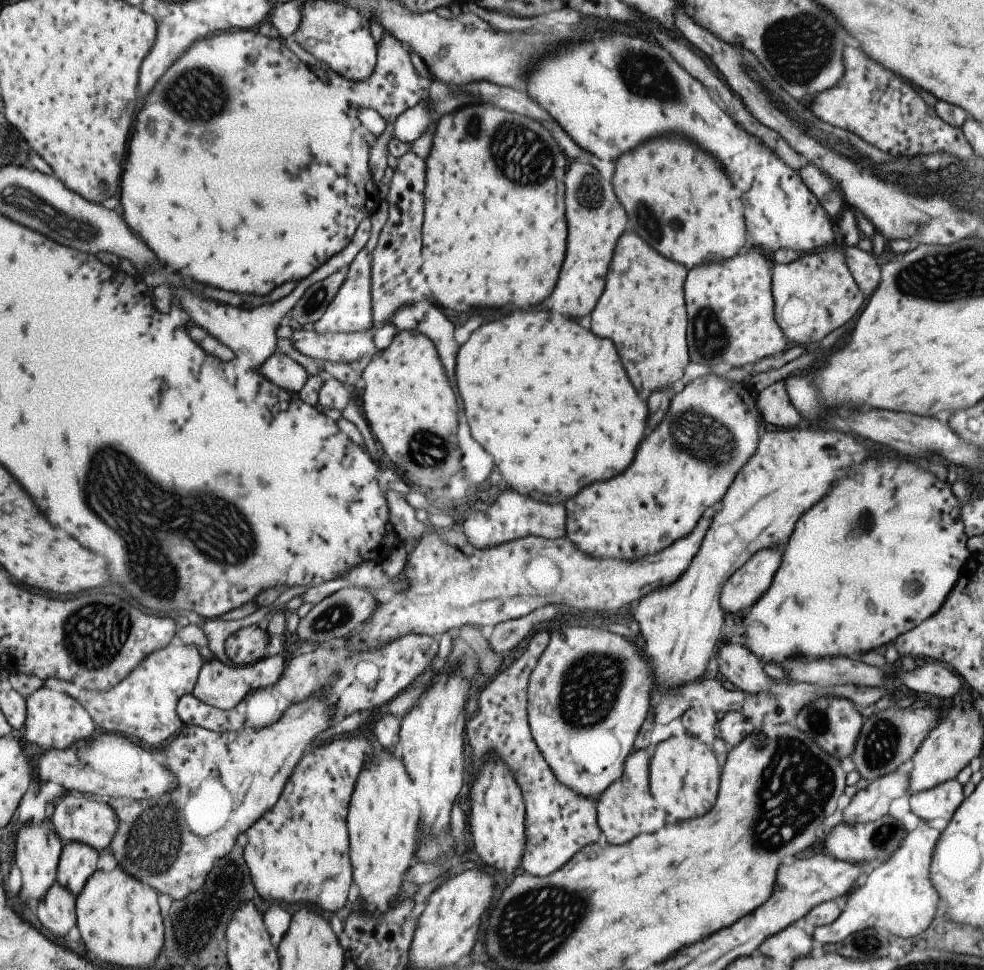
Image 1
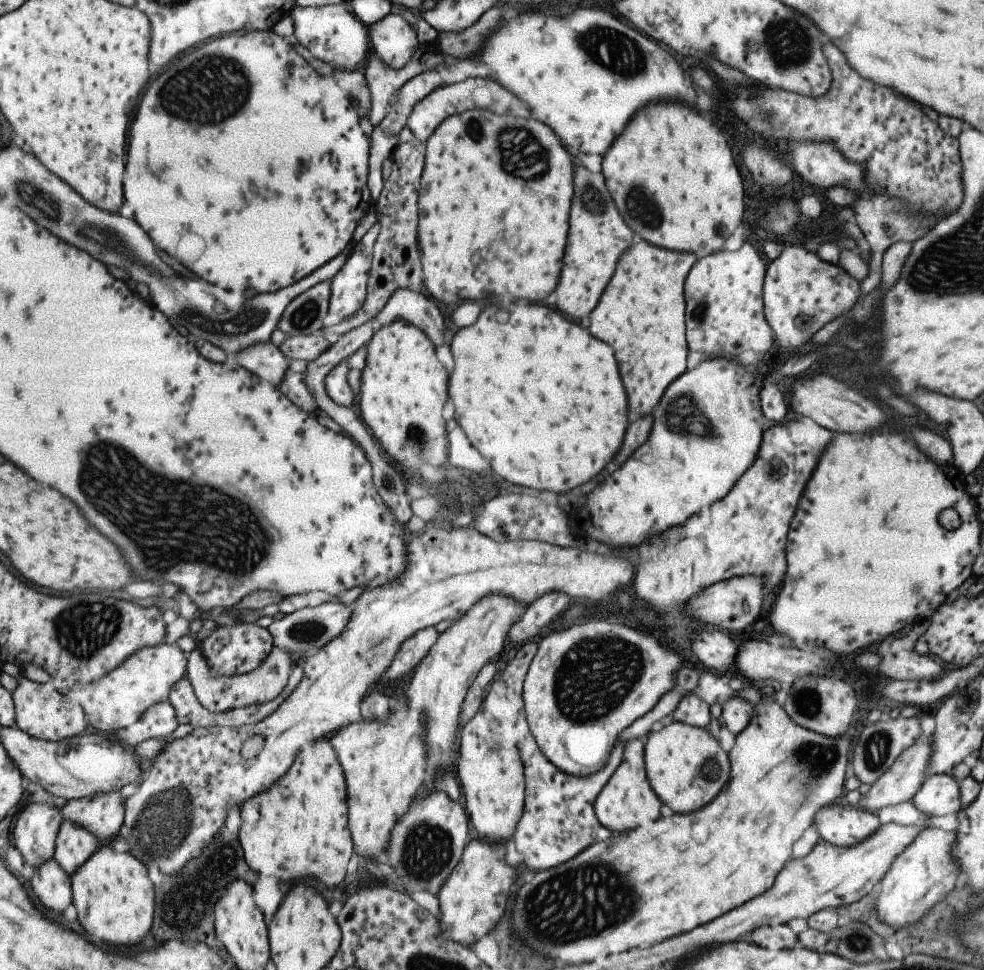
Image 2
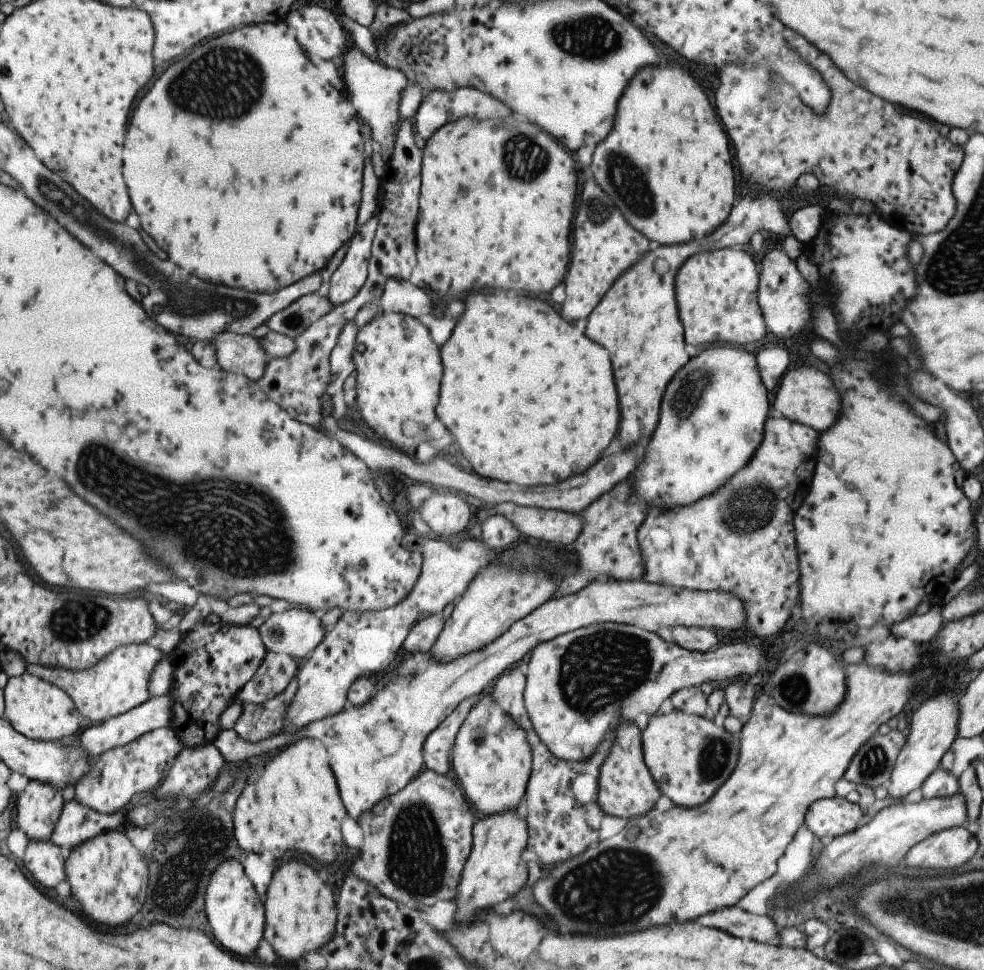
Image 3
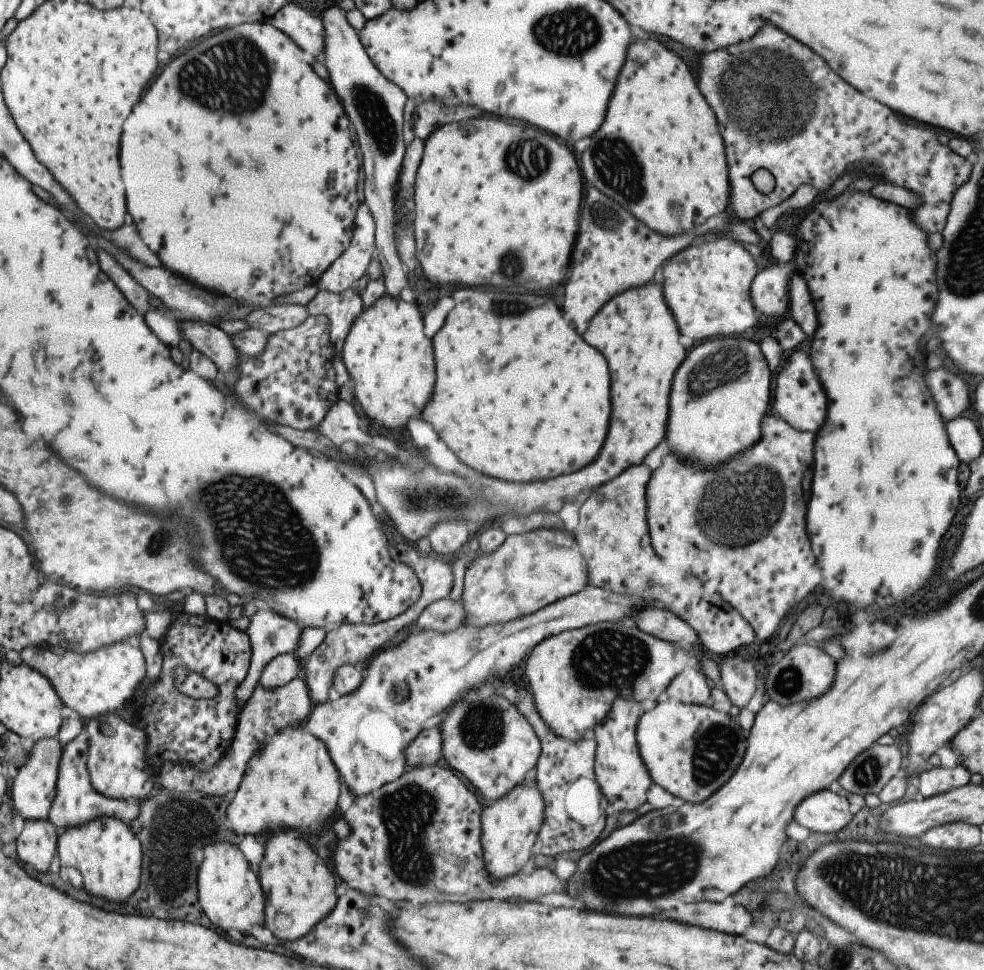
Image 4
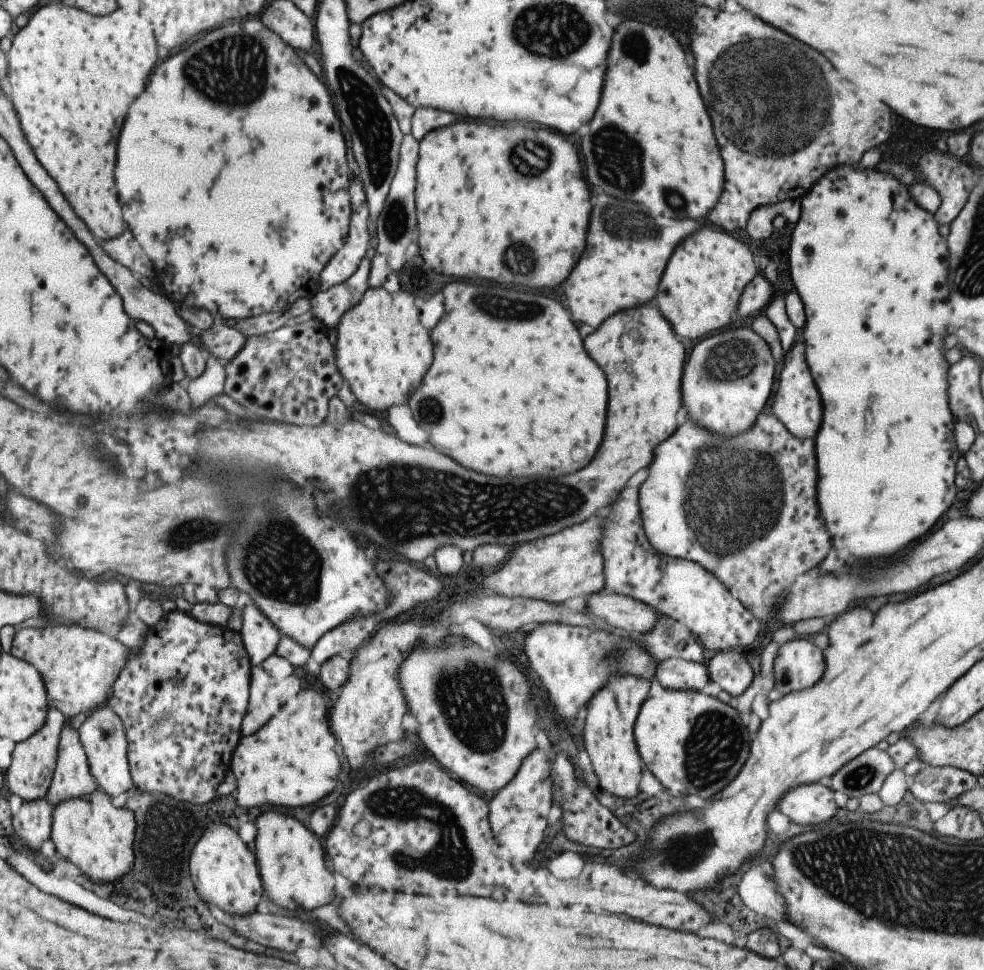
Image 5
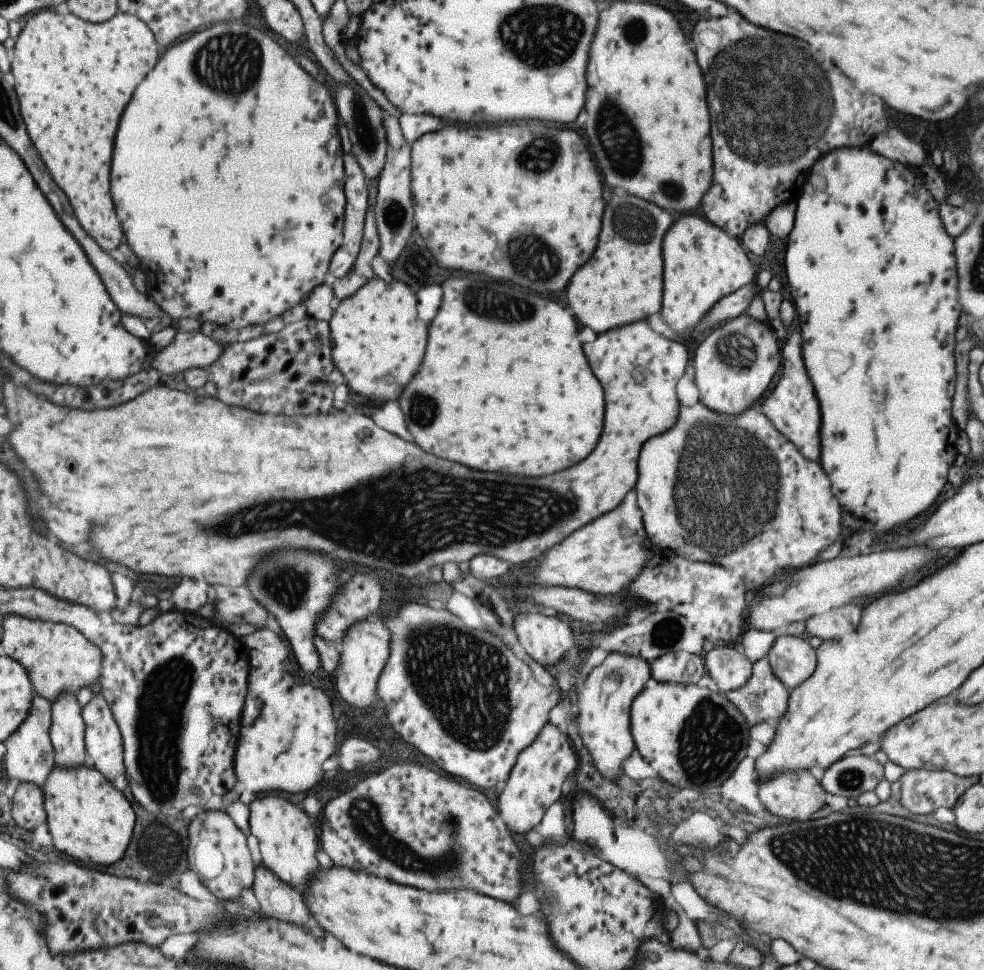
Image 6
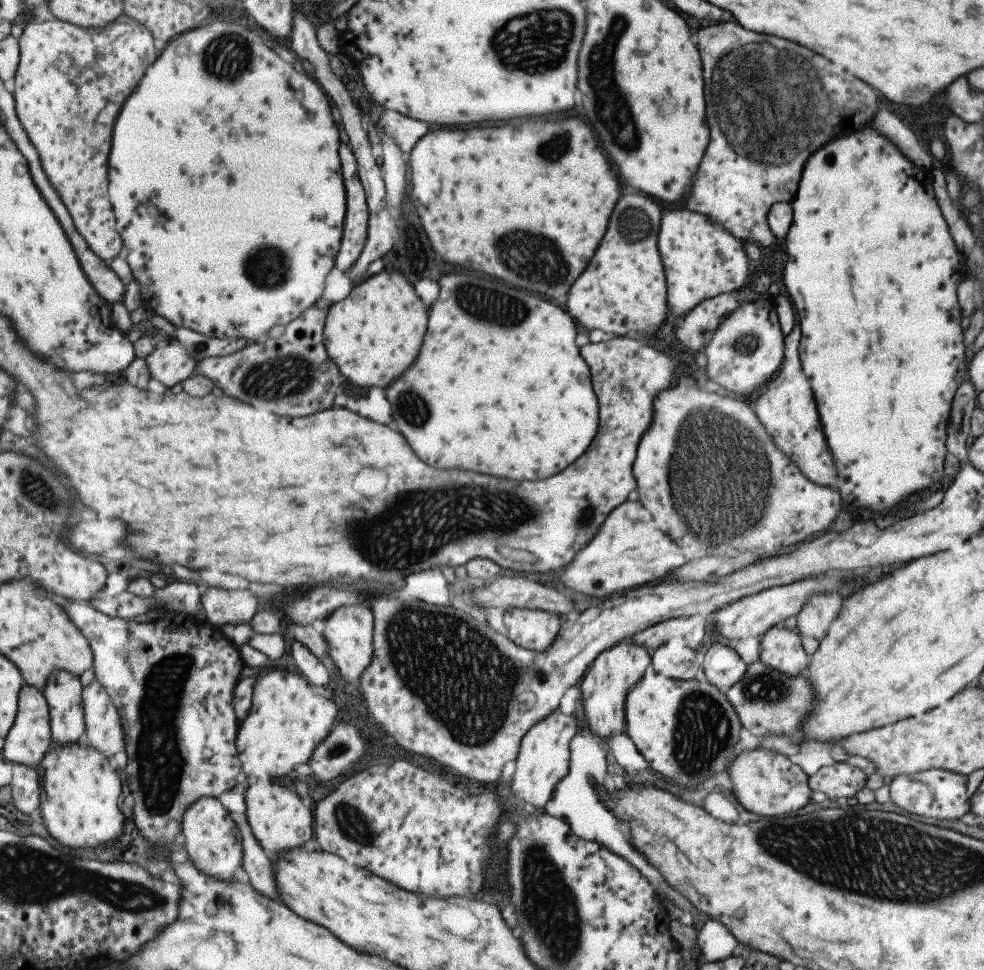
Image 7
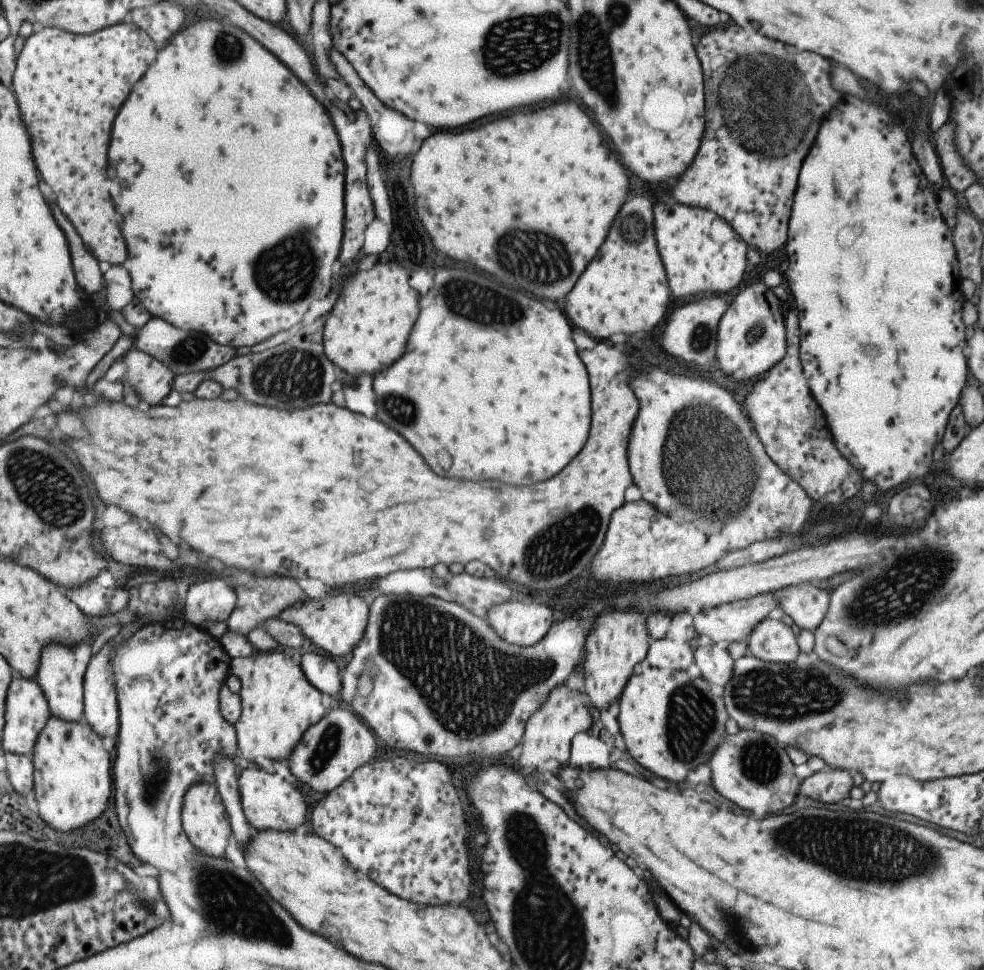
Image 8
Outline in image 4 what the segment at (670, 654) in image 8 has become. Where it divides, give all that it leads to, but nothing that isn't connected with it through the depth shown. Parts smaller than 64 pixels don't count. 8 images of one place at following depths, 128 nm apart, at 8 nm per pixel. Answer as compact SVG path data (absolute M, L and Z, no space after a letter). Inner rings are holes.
M687 669L671 677L666 686L666 694L670 701L703 705L710 698L710 684L701 671Z

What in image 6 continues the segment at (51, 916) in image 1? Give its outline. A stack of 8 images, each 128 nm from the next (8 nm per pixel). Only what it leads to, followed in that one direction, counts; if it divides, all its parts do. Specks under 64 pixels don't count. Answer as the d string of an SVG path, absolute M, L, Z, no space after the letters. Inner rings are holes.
M18 782L13 794L10 813L15 824L27 830L46 820L42 792L33 783Z

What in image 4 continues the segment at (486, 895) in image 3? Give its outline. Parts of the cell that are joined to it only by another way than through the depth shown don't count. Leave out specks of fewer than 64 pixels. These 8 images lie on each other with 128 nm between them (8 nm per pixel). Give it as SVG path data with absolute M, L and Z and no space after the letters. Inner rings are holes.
M516 784L507 794L494 800L480 812L480 845L484 867L492 879L514 875L531 861L531 846L544 819L544 802L539 789L533 785Z

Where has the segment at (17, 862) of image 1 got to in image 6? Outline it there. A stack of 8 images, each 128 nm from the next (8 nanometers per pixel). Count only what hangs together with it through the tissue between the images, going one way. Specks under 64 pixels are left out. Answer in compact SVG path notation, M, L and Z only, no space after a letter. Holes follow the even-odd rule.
M33 692L29 708L21 724L3 741L6 752L2 758L2 766L5 768L7 778L36 784L39 790L54 766L54 750L48 735L51 722L50 708L48 700Z

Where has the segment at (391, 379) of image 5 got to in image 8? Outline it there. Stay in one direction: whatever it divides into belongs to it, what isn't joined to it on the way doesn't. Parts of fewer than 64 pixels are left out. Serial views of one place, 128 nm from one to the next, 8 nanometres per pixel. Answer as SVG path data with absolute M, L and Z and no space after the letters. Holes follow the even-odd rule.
M377 262L361 272L351 273L343 283L341 292L337 295L329 316L324 320L322 328L322 347L325 356L342 372L349 376L359 376L359 372L379 372L395 362L405 348L407 334L417 316L417 292L408 283L409 274L397 266L395 262Z

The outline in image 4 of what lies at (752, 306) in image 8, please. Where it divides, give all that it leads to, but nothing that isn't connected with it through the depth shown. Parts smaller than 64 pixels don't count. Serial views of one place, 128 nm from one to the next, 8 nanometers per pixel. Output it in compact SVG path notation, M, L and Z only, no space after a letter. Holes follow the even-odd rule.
M741 336L705 340L703 346L697 346L687 354L673 376L667 418L669 450L684 459L695 461L696 467L701 464L719 464L756 442L760 435L761 419L768 412L771 386L770 370L758 343Z

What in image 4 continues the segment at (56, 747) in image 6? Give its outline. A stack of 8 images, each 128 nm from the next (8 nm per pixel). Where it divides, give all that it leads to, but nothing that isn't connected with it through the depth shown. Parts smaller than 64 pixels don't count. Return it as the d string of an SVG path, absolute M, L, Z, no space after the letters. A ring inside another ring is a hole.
M81 731L71 742L67 743L60 752L57 767L55 794L48 810L47 819L57 832L63 832L67 827L82 825L98 816L112 816L129 825L138 813L138 804L125 804L124 800L112 799L98 793L92 786L86 767L87 735Z

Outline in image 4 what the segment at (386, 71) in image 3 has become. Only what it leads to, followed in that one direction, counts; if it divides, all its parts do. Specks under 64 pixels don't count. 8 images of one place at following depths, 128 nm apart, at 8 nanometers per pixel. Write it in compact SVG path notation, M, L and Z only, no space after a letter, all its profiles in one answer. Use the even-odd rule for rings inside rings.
M339 5L328 6L322 12L320 21L324 43L319 60L325 66L328 84L335 91L350 122L359 151L360 168L363 168L363 202L374 222L373 258L382 270L385 295L399 299L403 296L402 289L409 287L407 272L397 256L394 243L392 198L405 147L402 137L402 108L407 98L395 83L387 80L378 68L375 68L359 42L358 31L349 26L346 12Z

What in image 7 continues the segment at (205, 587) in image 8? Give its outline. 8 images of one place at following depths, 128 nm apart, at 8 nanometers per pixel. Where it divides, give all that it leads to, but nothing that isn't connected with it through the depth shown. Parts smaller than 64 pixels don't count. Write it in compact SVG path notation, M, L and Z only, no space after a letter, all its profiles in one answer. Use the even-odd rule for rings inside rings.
M207 587L201 594L201 607L205 620L213 627L223 624L250 622L262 604L249 590L223 590Z

